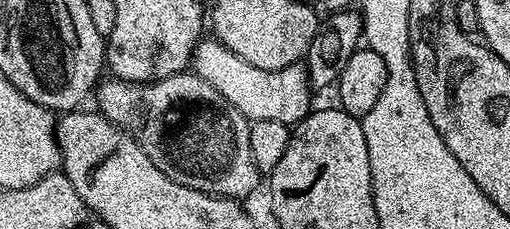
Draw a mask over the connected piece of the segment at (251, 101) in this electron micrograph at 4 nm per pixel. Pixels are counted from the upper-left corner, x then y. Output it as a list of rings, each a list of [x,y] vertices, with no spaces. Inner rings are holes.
[[[203,38],[195,46],[193,71],[196,76],[209,82],[209,86],[213,86],[217,90],[217,94],[221,94],[221,98],[225,98],[225,102],[234,106],[248,122],[252,120],[285,122],[294,126],[300,120],[304,120],[307,113],[313,108],[313,103],[311,104],[311,95],[313,95],[311,80],[308,78],[306,67],[302,63],[290,64],[281,70],[261,70],[261,66],[249,66],[249,62],[245,62],[245,58],[237,58],[233,54],[233,50],[229,50],[219,40]]]

